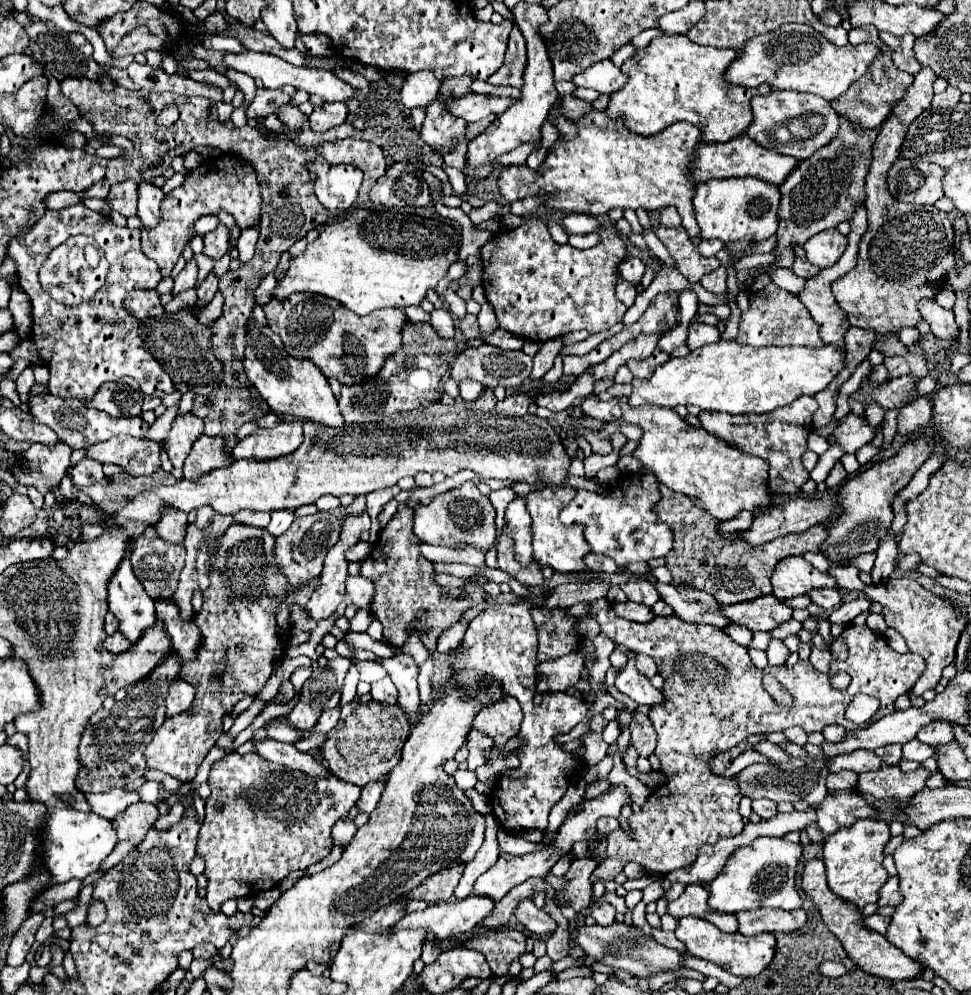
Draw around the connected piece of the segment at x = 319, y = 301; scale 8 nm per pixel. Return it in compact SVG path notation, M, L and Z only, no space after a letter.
M306 292L290 294L282 302L272 298L264 306L264 312L272 332L282 338L290 356L314 362L326 378L336 378L346 386L354 386L382 368L384 360L402 346L400 330L408 322L402 310L384 308L368 316L358 316L332 298Z

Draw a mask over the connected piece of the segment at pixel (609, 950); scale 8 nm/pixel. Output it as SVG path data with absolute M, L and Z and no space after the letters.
M614 922L612 926L606 926L606 928L598 926L598 924L582 926L572 932L572 944L582 946L586 956L598 958L598 962L604 962L604 964L612 966L614 970L628 970L636 978L648 978L648 976L654 976L664 970L678 970L678 968L682 968L680 960L684 958L682 954L678 954L678 950L658 944L654 938L646 938L642 934L642 930L638 930L636 926L628 928L624 922L622 924Z

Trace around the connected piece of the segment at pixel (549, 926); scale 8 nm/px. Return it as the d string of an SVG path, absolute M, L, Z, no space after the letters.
M530 898L518 902L514 916L528 932L536 936L548 936L556 930L556 922L542 908L536 908Z

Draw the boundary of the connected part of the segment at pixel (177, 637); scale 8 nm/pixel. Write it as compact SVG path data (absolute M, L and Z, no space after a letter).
M156 602L156 614L158 614L158 620L164 622L166 626L166 632L170 634L172 642L174 642L174 650L176 654L188 662L188 660L194 660L196 658L196 652L200 648L200 630L198 626L190 620L182 620L180 618L180 610L174 606L174 604L166 604L166 602Z

